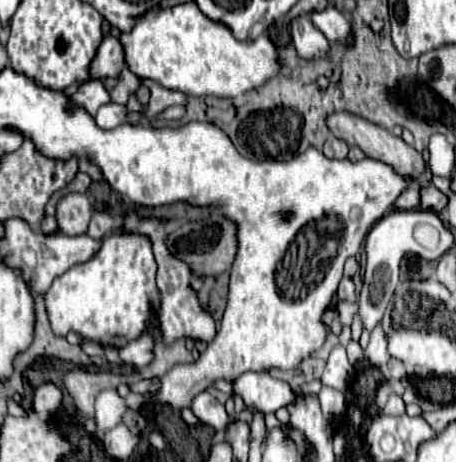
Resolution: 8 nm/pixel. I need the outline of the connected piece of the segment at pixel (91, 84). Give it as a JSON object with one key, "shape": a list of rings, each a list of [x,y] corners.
{"shape":[[[90,79],[90,81],[84,81],[84,83],[78,87],[78,91],[70,97],[70,103],[72,103],[74,107],[86,109],[86,111],[94,117],[100,105],[110,103],[110,95],[108,95],[106,87],[102,85],[102,81]]]}

